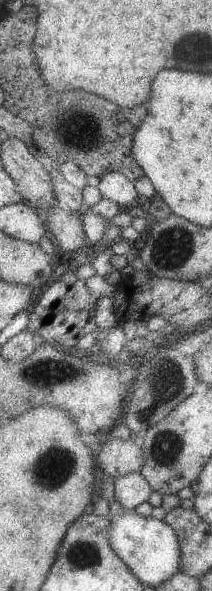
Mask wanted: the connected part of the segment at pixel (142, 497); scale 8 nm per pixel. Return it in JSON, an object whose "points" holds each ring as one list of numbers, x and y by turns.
{"points":[[132,472,114,478,114,498,127,511,133,511,140,504,147,502,149,496,155,490,153,486,147,482,147,478,143,473]]}

